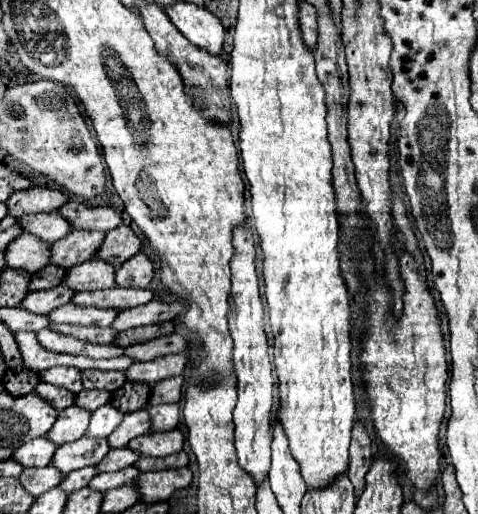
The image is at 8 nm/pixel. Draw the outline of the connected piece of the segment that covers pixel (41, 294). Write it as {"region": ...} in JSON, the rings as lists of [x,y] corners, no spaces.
{"region":[[[53,287],[53,289],[45,289],[45,291],[33,291],[29,293],[23,301],[21,307],[25,307],[25,311],[33,311],[37,315],[45,315],[65,303],[69,303],[73,297],[73,291],[67,287]]]}

